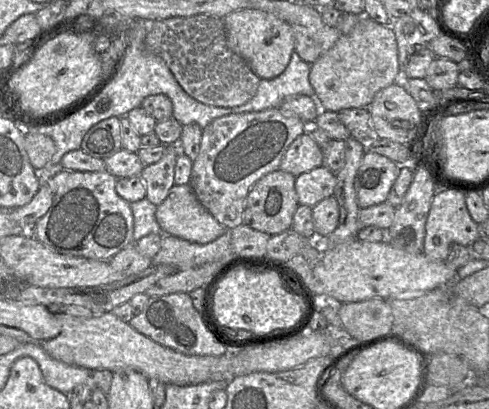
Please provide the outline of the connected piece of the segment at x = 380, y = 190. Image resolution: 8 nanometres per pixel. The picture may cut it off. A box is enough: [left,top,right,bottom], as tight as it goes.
[354,151,400,209]

